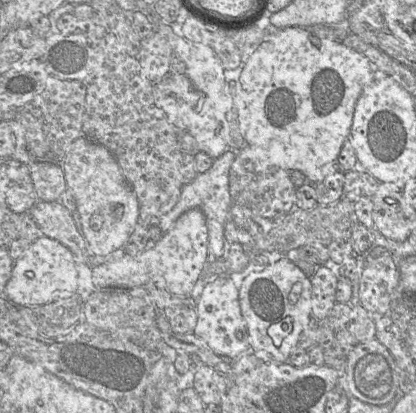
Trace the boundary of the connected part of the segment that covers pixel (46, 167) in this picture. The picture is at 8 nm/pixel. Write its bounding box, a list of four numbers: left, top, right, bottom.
[30,161,67,201]

